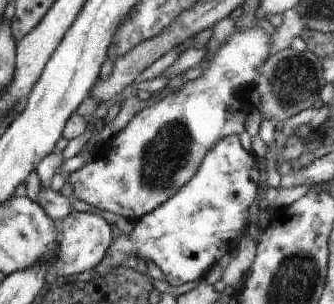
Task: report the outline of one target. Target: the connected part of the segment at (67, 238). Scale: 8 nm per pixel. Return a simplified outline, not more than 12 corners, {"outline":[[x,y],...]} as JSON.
{"outline":[[91,213],[63,218],[52,274],[100,264],[115,243],[111,224]]}

